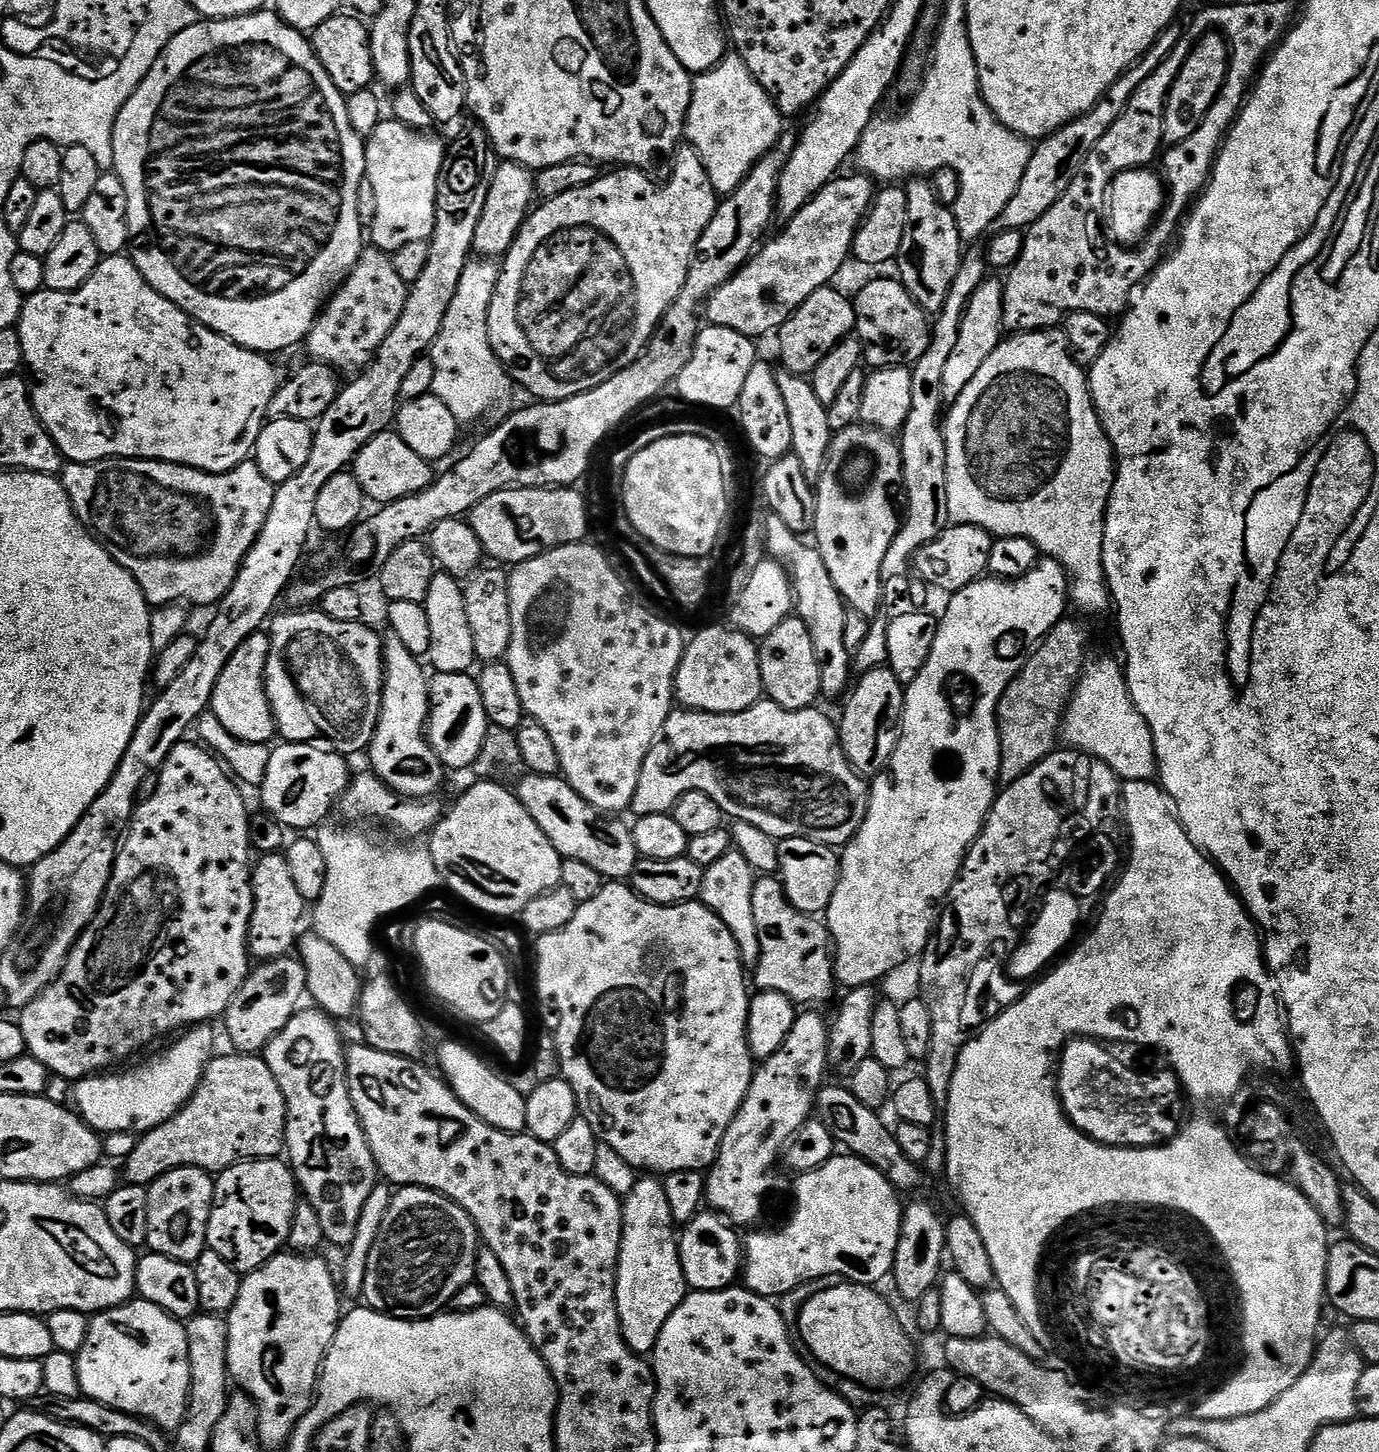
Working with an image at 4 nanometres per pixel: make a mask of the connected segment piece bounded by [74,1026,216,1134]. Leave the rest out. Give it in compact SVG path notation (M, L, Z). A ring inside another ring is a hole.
M196 1026L185 1031L177 1044L169 1046L165 1052L160 1052L153 1058L152 1064L144 1064L141 1068L132 1068L129 1072L120 1072L117 1076L112 1074L97 1074L87 1077L75 1085L74 1108L81 1120L85 1120L98 1134L109 1132L135 1132L143 1134L152 1128L162 1126L178 1110L182 1110L185 1104L196 1093L196 1087L200 1085L202 1074L206 1070L208 1061L213 1059L212 1043L216 1036L211 1032L211 1027Z

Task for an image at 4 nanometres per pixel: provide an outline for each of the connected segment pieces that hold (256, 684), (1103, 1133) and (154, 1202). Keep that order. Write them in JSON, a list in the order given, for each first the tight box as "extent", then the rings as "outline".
[{"extent":[210,631,277,745],"outline":[[[267,631],[255,632],[226,662],[222,670],[222,678],[218,678],[218,686],[212,691],[210,705],[211,715],[226,726],[226,730],[234,738],[251,744],[271,745],[277,739],[276,719],[272,713],[272,704],[264,689],[264,671],[266,658],[270,654],[270,635]]]},{"extent":[1055,1038,1182,1148],"outline":[[[1077,1038],[1068,1041],[1064,1045],[1064,1051],[1058,1057],[1058,1071],[1055,1073],[1056,1090],[1060,1094],[1060,1104],[1064,1108],[1064,1113],[1068,1115],[1068,1120],[1079,1130],[1085,1132],[1092,1140],[1097,1140],[1100,1144],[1106,1144],[1110,1148],[1155,1148],[1158,1144],[1167,1144],[1169,1140],[1176,1137],[1177,1132],[1182,1127],[1182,1119],[1180,1120],[1180,1096],[1182,1097],[1182,1089],[1180,1086],[1180,1079],[1176,1077],[1175,1072],[1165,1070],[1160,1072],[1157,1076],[1143,1076],[1143,1071],[1135,1068],[1127,1068],[1122,1062],[1118,1062],[1118,1058],[1111,1051],[1108,1052],[1103,1043],[1090,1040],[1087,1038]]]},{"extent":[146,1168,216,1265],"outline":[[[175,1168],[152,1181],[147,1189],[150,1206],[150,1223],[146,1226],[147,1251],[195,1265],[196,1259],[208,1248],[208,1223],[216,1197],[213,1173],[203,1172],[200,1168]]]}]

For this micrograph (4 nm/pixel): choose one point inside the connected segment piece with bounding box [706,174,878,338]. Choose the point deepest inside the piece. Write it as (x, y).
(806, 255)

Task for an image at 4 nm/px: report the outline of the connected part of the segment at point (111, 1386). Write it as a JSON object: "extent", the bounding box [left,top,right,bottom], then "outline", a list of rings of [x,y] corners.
{"extent":[76,1298,190,1430],"outline":[[[133,1298],[117,1308],[95,1313],[76,1365],[80,1391],[85,1397],[146,1420],[161,1430],[179,1428],[190,1394],[186,1330],[181,1321],[154,1306],[154,1302]]]}

